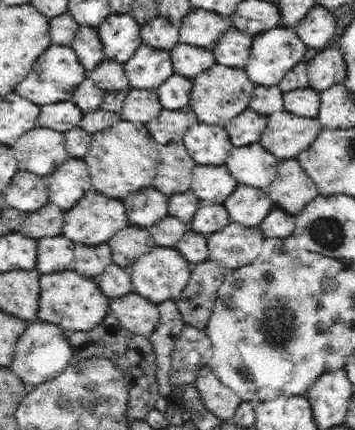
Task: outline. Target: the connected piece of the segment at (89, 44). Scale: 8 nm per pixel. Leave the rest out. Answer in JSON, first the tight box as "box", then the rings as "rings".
{"box":[71,24,104,75],"rings":[[[86,24],[80,25],[71,47],[76,52],[81,64],[83,64],[87,75],[91,75],[98,63],[101,63],[104,58],[103,45],[98,35],[98,29]]]}

